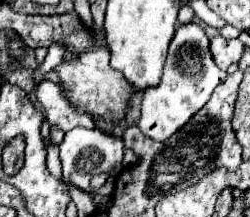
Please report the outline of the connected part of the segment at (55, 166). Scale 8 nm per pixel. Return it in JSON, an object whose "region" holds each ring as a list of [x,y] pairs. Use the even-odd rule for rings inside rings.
{"region":[[[49,137],[50,142],[49,145],[46,148],[47,151],[47,168],[49,168],[49,172],[55,176],[55,178],[61,178],[61,162],[59,158],[59,147],[51,141],[51,138]]]}

